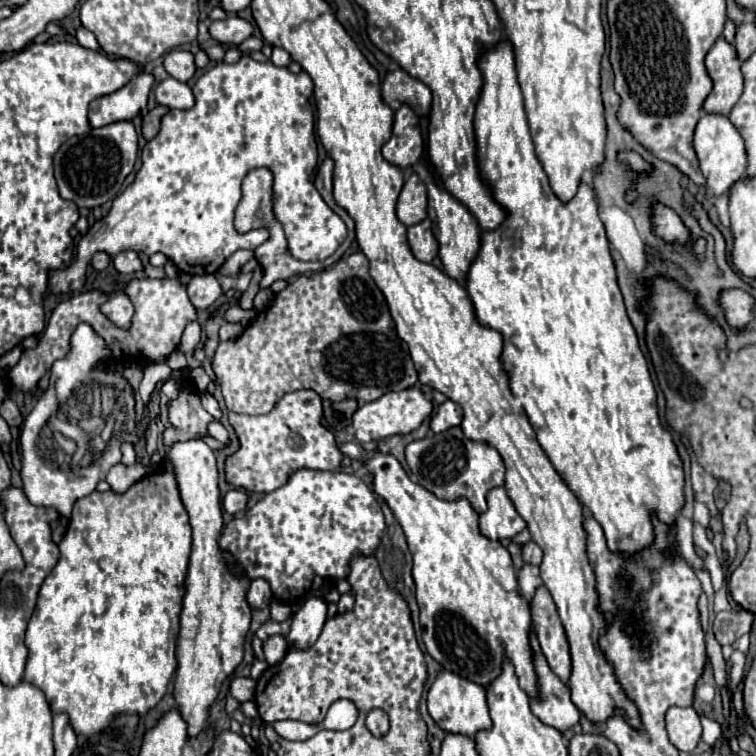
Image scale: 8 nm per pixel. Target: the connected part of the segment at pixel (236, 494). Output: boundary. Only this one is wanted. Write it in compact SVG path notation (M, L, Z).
M237 488L229 490L229 492L225 494L225 498L223 498L223 506L225 506L225 510L227 510L229 514L239 514L239 512L243 512L243 510L247 508L247 502L249 502L249 496L247 496L243 490L237 490Z

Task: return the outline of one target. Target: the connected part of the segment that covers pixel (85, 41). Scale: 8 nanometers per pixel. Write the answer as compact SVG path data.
M79 28L75 36L77 36L77 42L79 42L83 48L93 50L93 52L99 52L99 50L101 50L99 44L97 44L97 38L95 38L87 28Z

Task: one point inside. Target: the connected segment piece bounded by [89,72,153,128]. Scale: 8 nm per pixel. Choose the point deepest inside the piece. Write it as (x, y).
(124, 104)

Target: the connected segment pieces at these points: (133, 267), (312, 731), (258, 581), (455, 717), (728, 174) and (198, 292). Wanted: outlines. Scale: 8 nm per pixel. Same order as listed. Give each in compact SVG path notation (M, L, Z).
M131 250L117 254L117 256L113 258L113 264L115 264L115 268L117 268L121 274L131 274L131 272L141 270L141 260L139 260L139 256L137 256L135 252L131 252Z
M283 720L283 722L275 722L273 724L277 734L285 740L295 740L295 742L301 742L301 740L307 740L311 736L317 734L319 726L311 726L311 724L305 724L305 722L295 722L295 720Z
M255 578L251 580L251 588L249 588L249 594L247 594L247 602L251 608L265 608L269 606L273 594L271 594L271 588L269 588L269 582L265 578Z
M443 670L437 680L433 682L429 696L427 696L427 706L431 718L437 722L437 726L445 732L451 734L463 734L473 738L479 730L491 730L491 716L487 710L487 694L479 684L473 684L453 672Z
M703 114L695 128L695 152L701 164L701 172L707 178L707 196L719 196L723 192L729 192L731 184L745 176L747 170L747 152L745 142L739 130L735 130L735 124L725 114Z
M203 274L192 276L191 282L187 286L187 294L197 310L199 308L205 310L219 300L223 290L214 274Z

